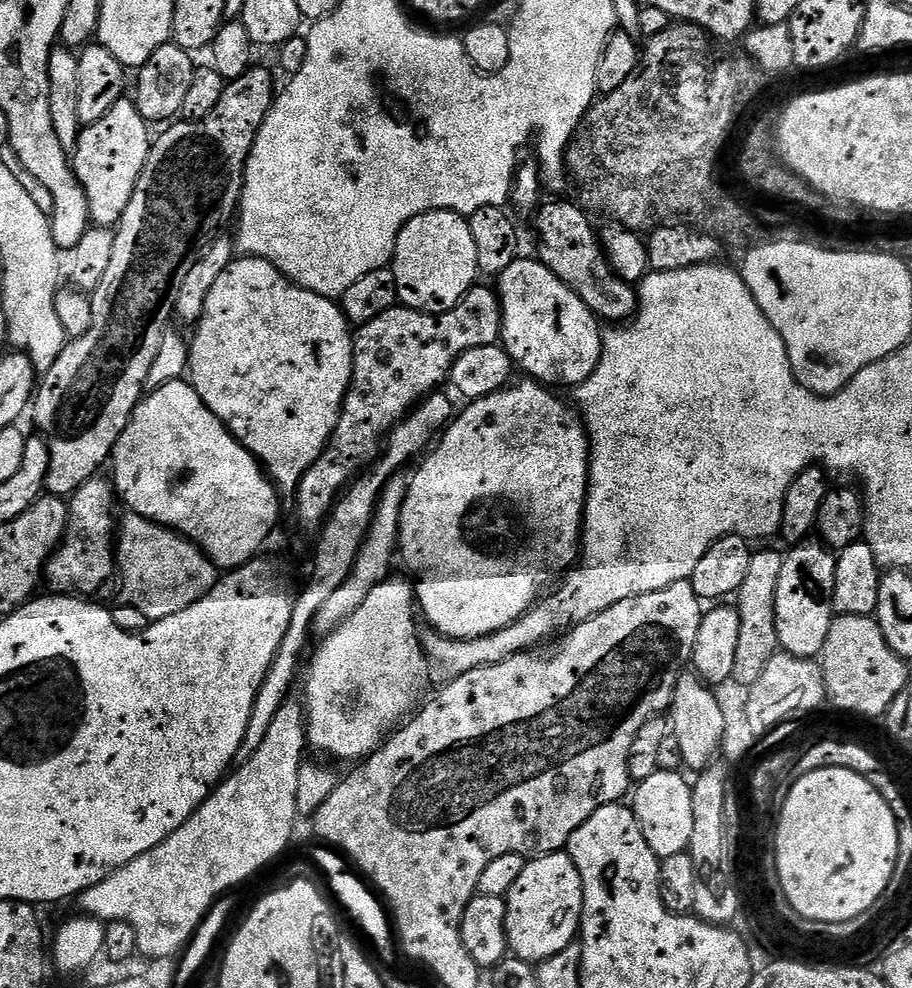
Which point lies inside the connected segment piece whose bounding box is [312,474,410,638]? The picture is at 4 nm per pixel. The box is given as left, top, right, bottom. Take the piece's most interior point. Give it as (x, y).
(373, 564)

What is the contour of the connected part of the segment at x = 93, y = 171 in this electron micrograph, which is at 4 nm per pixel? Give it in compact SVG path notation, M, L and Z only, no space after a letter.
M135 99L118 101L98 122L79 133L70 163L88 198L88 214L93 225L112 228L119 225L126 206L134 198L138 178L148 161L154 143L149 121L142 118Z

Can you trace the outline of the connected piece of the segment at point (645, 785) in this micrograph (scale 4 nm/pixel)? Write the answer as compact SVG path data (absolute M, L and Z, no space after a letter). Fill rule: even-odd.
M667 770L650 774L650 778L635 785L630 807L638 818L650 850L654 850L654 854L659 856L661 861L674 854L689 851L694 833L693 785L689 781L687 784L678 773Z

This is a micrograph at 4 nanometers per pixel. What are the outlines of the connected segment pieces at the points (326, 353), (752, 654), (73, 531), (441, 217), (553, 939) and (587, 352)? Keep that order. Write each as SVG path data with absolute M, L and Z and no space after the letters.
M236 258L232 265L222 270L218 282L210 289L206 298L206 306L202 310L198 323L195 325L196 337L191 337L191 361L190 383L196 389L196 393L202 398L202 402L224 424L224 427L244 445L244 449L252 453L260 461L265 472L274 481L281 493L295 493L296 488L302 482L306 470L318 462L324 447L328 445L328 439L334 434L338 426L340 411L344 405L344 399L348 393L348 387L352 381L352 363L354 362L353 329L344 317L344 310L335 299L327 296L319 296L310 290L293 284L277 270L268 260L255 258Z
M753 551L750 558L750 571L746 574L746 582L742 582L738 593L738 611L740 613L740 630L738 632L738 655L734 658L735 683L751 686L758 682L762 670L770 658L774 658L780 648L780 639L776 629L776 595L778 594L778 578L782 578L784 556L776 552Z
M93 478L68 500L68 529L63 541L44 565L43 579L56 594L92 594L118 572L116 537L118 535L118 492L111 479Z
M427 212L406 222L396 239L390 267L398 282L398 301L403 307L433 314L449 312L477 283L480 272L478 249L474 247L474 234L470 234L467 219L459 212Z
M567 851L550 852L529 859L518 882L510 889L508 901L508 946L519 960L539 962L566 950L577 939L584 918L584 887L576 863Z
M539 258L524 259L510 262L498 277L504 323L502 347L525 377L545 386L561 384L569 390L575 389L594 374L600 361L604 349L601 321Z

